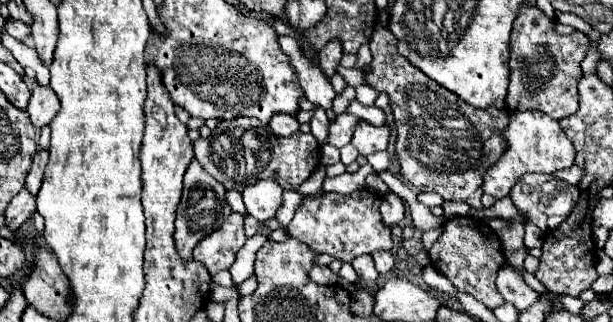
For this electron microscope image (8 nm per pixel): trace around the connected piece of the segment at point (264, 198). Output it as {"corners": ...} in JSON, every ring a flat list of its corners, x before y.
{"corners":[[259,180,257,184,243,190,243,204,253,218,263,222,275,216,277,208,283,202,281,196,283,188,275,180]]}

